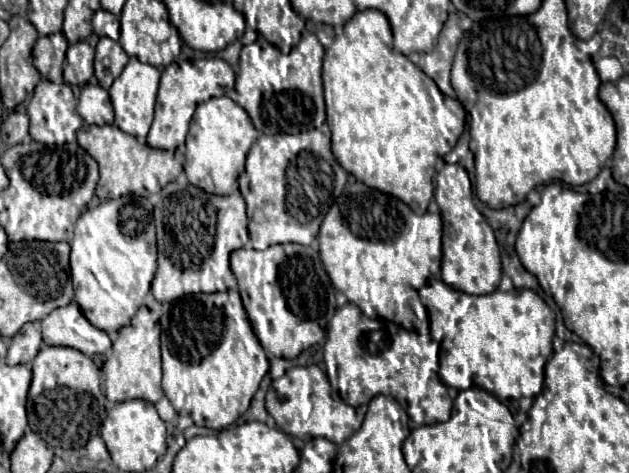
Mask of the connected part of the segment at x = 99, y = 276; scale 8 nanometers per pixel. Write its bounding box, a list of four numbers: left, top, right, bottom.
[70,196,157,332]

